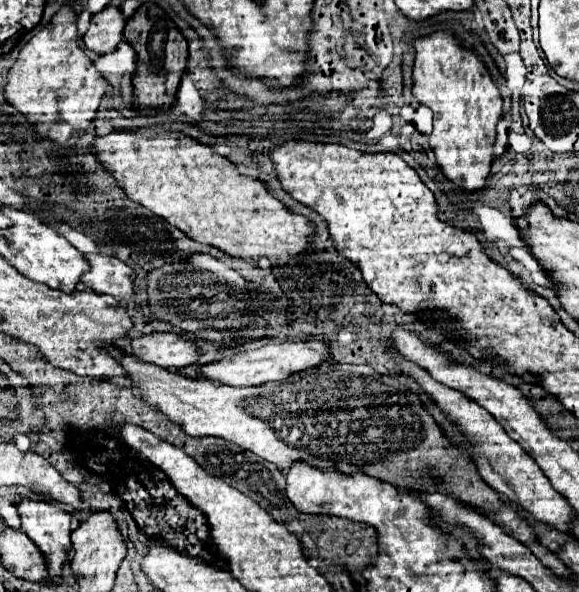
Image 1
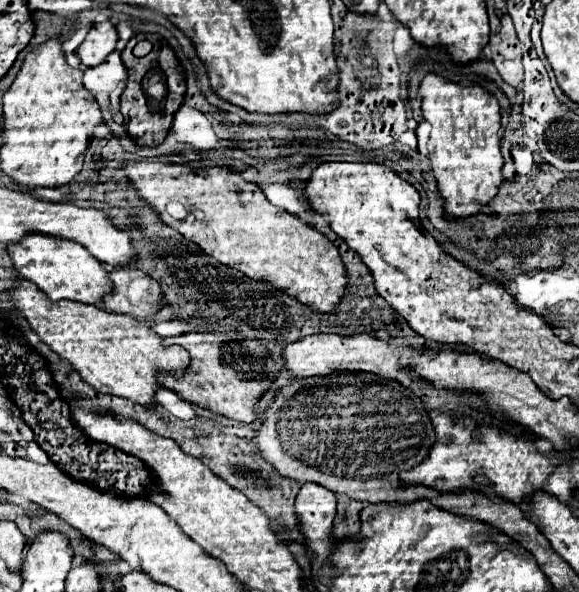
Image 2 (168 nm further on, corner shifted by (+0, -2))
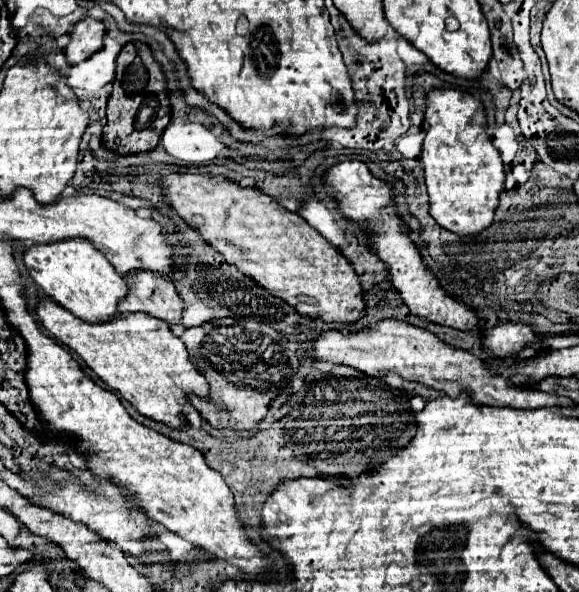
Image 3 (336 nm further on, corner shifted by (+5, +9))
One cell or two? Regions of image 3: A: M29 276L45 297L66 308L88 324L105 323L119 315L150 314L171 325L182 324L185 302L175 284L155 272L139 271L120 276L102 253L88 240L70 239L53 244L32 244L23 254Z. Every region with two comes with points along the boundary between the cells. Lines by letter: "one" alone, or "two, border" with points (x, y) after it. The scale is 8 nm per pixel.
A: two, border (125, 277), (128, 288), (125, 297), (118, 303), (117, 312), (119, 314)

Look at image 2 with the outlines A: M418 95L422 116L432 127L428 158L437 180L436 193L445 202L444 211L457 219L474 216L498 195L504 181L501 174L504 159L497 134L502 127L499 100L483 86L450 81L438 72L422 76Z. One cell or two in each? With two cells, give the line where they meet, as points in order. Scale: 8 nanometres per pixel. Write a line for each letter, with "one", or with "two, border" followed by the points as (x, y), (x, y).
A: one

